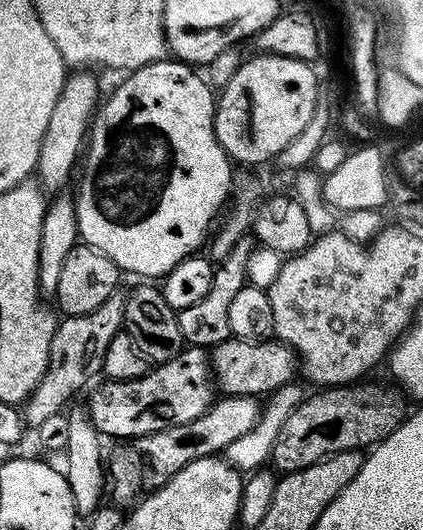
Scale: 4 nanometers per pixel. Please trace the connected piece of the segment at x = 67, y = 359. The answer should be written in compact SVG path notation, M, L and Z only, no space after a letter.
M122 291L113 292L99 310L89 315L64 317L59 323L52 338L49 351L49 366L39 386L29 395L23 405L24 423L29 426L41 424L51 414L59 414L70 403L69 399L76 394L93 376L102 373L105 367L107 346L125 322L125 297Z

